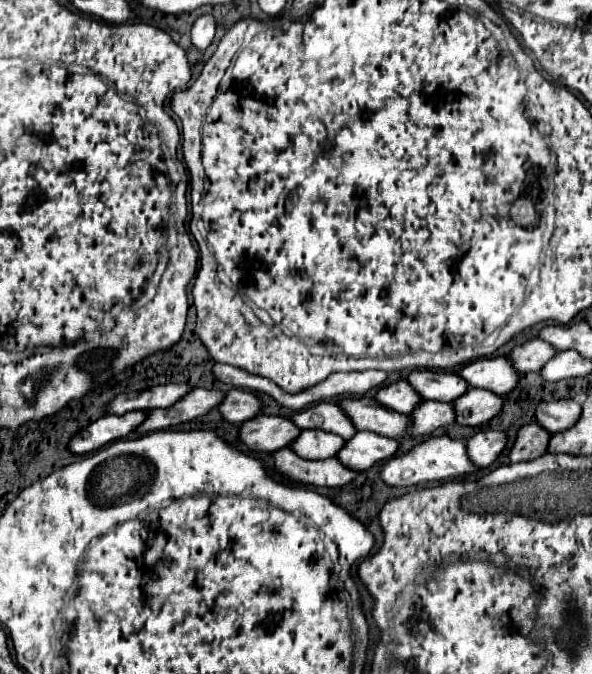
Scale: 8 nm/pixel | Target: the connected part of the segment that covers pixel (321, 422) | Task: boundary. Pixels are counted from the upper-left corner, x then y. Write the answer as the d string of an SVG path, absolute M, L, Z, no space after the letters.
M322 401L320 405L312 405L312 407L304 409L304 411L298 411L290 419L302 429L330 431L330 433L336 433L336 435L340 435L344 439L350 439L356 433L354 423L342 411L342 407L338 407L334 403L326 403L326 401Z

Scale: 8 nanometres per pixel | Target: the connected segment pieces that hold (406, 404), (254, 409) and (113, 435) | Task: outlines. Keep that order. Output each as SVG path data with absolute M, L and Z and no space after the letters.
M396 381L396 383L382 387L376 393L376 399L384 407L390 407L392 411L398 411L398 413L404 413L404 415L410 415L424 401L420 397L420 393L408 381Z
M242 389L228 391L226 399L220 405L220 413L224 415L224 419L236 425L242 425L244 421L256 417L260 409L262 409L262 401L254 393Z
M130 411L124 415L104 415L84 431L72 437L70 451L72 453L90 453L98 451L100 447L126 437L128 433L136 431L138 425L148 417L148 411Z

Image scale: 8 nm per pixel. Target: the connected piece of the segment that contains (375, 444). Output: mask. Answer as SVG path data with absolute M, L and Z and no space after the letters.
M358 431L346 447L338 453L338 459L354 471L366 471L376 463L382 463L396 455L400 443L390 437L382 437L368 431Z

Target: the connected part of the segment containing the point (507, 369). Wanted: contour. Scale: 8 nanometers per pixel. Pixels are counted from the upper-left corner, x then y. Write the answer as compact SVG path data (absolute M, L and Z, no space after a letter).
M488 357L472 361L462 367L460 377L464 377L472 387L488 389L498 395L508 395L520 383L520 373L514 369L508 357Z

